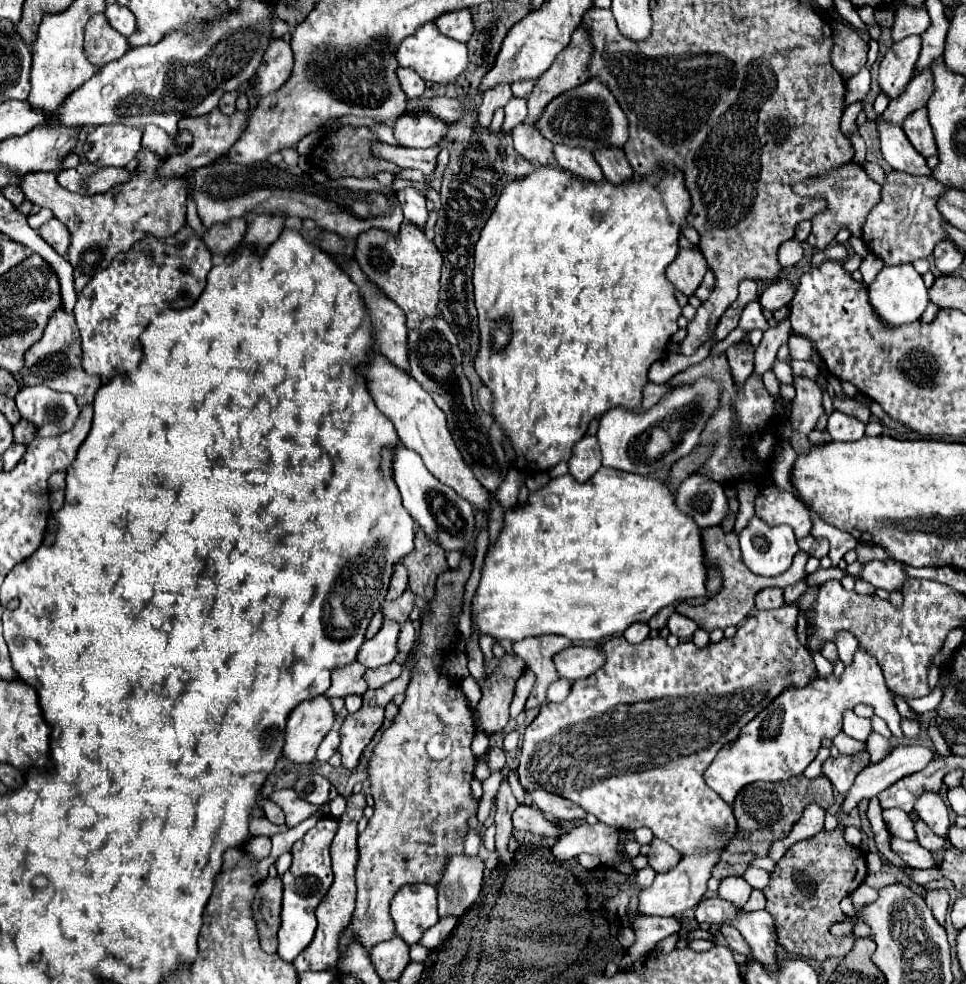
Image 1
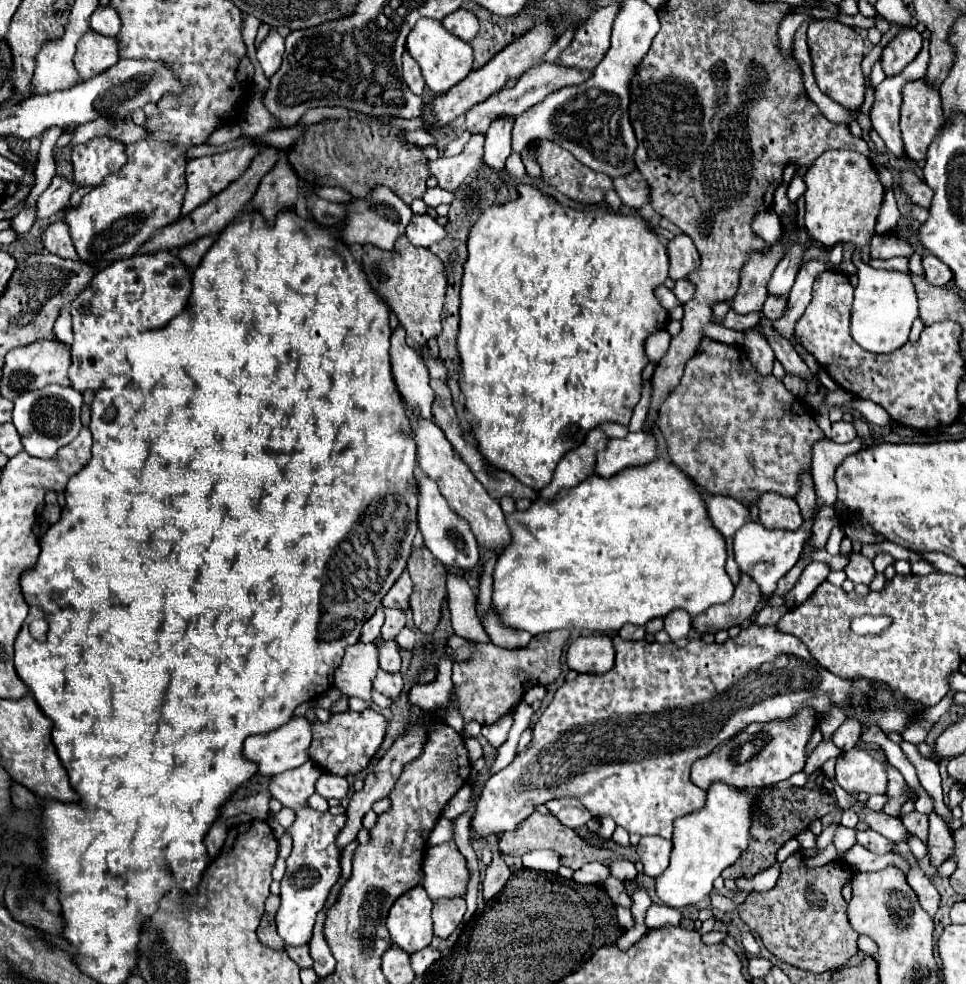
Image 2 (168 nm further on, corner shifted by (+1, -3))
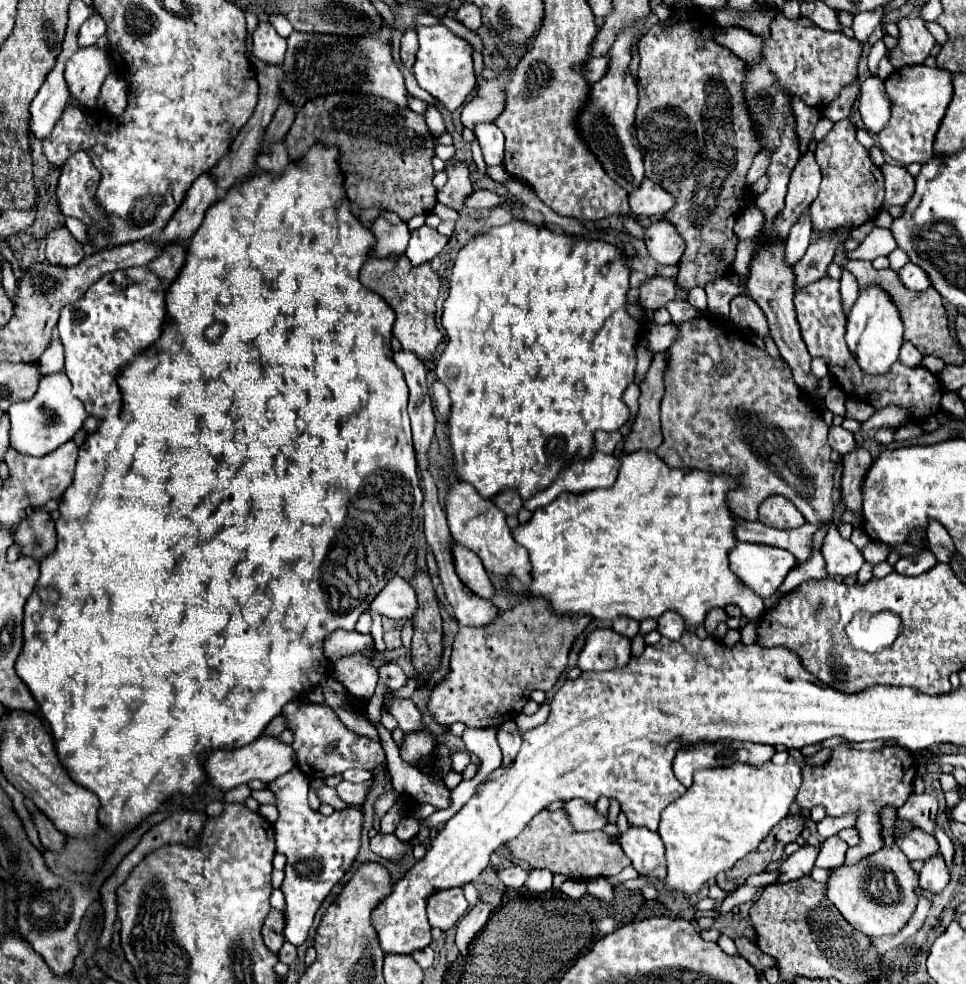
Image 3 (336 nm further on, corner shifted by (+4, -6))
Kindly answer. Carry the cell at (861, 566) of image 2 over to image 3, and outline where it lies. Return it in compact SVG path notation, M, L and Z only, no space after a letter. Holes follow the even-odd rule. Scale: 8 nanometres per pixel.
M835 525L829 529L829 535L825 537L821 551L823 551L825 563L827 563L825 569L831 577L835 577L835 575L841 575L841 577L857 575L865 563L861 551L849 539L841 537L839 531L835 529Z

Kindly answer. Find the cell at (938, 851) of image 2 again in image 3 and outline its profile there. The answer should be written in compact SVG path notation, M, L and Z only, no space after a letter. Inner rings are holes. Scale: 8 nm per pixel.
M939 853L931 855L929 859L923 861L923 869L919 873L919 885L921 889L927 889L931 893L941 893L949 881L949 869L945 865L945 859Z

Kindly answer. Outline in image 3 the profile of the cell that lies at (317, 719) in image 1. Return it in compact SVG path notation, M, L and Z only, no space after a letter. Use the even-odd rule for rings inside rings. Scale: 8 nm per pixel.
M259 737L257 741L243 745L239 749L231 749L231 751L215 751L215 755L211 753L207 757L207 775L209 775L209 783L215 787L221 787L225 791L241 785L241 783L249 783L251 779L259 779L263 783L269 783L273 779L277 779L279 775L291 771L297 765L297 757L291 745L283 743L277 737Z

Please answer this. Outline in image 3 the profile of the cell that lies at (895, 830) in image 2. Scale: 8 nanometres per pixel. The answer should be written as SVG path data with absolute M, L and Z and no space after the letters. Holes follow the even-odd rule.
M911 829L907 833L899 833L895 837L895 843L909 857L909 861L927 859L927 857L931 857L931 853L935 853L939 849L935 837L923 833L921 829Z

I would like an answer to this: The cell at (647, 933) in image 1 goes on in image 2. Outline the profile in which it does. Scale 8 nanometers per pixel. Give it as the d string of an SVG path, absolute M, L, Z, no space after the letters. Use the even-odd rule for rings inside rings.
M614 904L616 908L616 916L618 916L618 922L624 926L624 928L632 928L634 926L634 920L632 920L632 914L626 906L620 906L620 904Z

